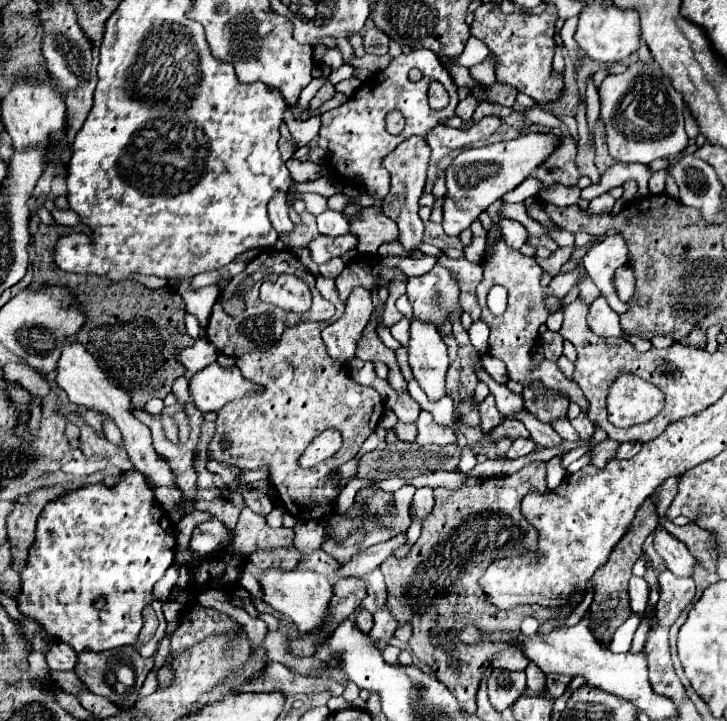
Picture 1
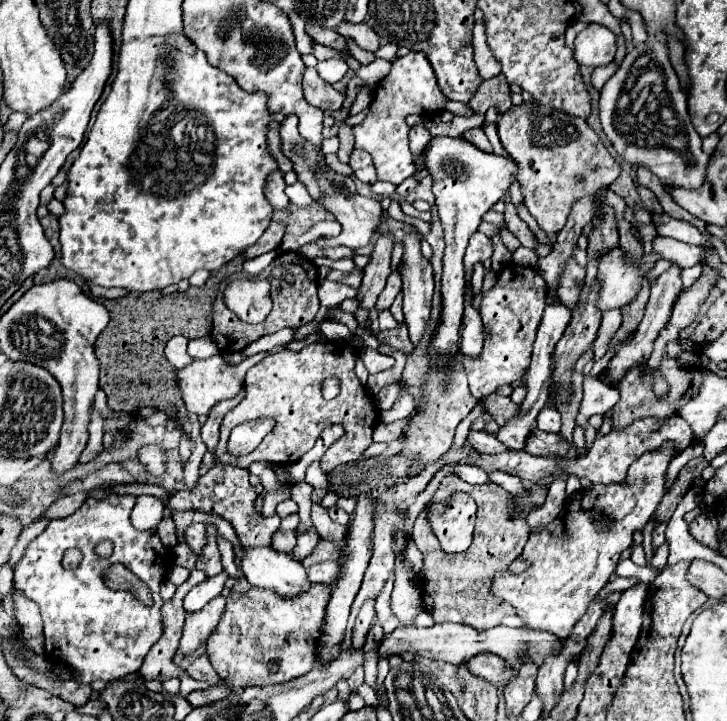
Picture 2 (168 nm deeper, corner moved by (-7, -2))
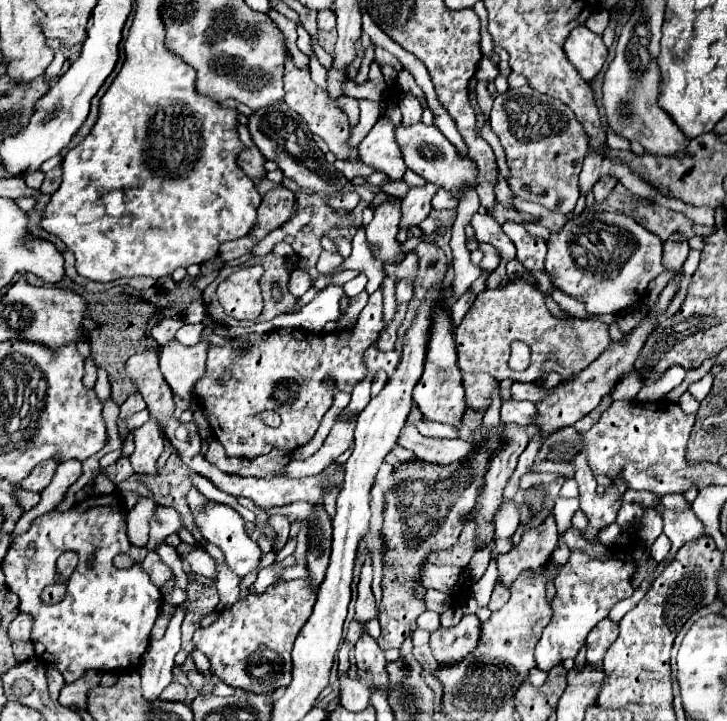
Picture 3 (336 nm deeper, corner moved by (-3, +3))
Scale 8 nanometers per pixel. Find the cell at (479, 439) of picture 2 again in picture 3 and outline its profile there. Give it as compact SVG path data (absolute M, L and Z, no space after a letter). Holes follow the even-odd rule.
M422 421L416 425L416 429L426 435L426 437L458 437L458 429L442 423L432 423L432 421Z

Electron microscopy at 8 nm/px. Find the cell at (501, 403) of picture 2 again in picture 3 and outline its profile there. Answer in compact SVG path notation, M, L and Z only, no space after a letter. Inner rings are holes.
M470 373L464 375L464 389L466 389L466 405L474 411L486 411L492 405L492 395L498 391L498 381L492 379L488 373Z

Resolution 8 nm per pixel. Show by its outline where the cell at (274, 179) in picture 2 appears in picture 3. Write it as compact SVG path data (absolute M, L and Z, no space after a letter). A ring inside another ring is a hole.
M246 147L238 157L238 165L244 169L244 173L252 181L260 181L266 177L264 163L266 163L266 159L264 159L264 155L260 155L260 151L256 147Z

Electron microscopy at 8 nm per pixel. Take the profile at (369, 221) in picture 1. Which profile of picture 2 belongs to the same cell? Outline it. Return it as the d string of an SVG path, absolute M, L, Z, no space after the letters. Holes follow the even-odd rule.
M286 116L280 124L280 142L282 142L282 154L292 162L292 170L298 176L298 182L302 182L310 196L314 198L314 202L322 204L330 214L336 216L336 220L342 226L340 236L331 239L320 239L316 241L318 246L322 248L330 248L330 246L350 246L350 248L362 248L368 246L374 234L374 228L380 224L382 220L382 206L378 200L374 198L366 198L360 196L354 188L354 180L350 176L342 176L336 174L330 168L322 168L322 154L316 150L316 146L308 144L308 140L304 140L298 132L298 120L296 116Z

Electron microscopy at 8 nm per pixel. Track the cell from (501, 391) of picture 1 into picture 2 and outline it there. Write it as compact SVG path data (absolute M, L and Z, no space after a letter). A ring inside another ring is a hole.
M472 300L464 302L464 320L462 320L462 356L478 356L482 352L484 342L484 330L482 330L482 318L478 310L472 306Z

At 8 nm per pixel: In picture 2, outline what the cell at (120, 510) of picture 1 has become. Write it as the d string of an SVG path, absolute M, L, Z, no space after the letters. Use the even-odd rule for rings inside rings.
M108 496L106 500L86 498L84 504L68 518L52 520L48 528L28 544L24 556L14 566L14 588L40 606L46 634L46 660L66 664L78 672L80 682L104 680L112 682L126 674L138 672L148 650L162 636L160 584L174 564L174 554L166 548L158 534L140 532L130 524L134 496ZM102 540L114 544L110 558L94 554L94 546ZM68 548L78 548L84 554L76 570L62 568L60 560ZM110 564L124 564L142 582L148 584L154 604L142 606L126 590L110 590L102 580L102 570Z

